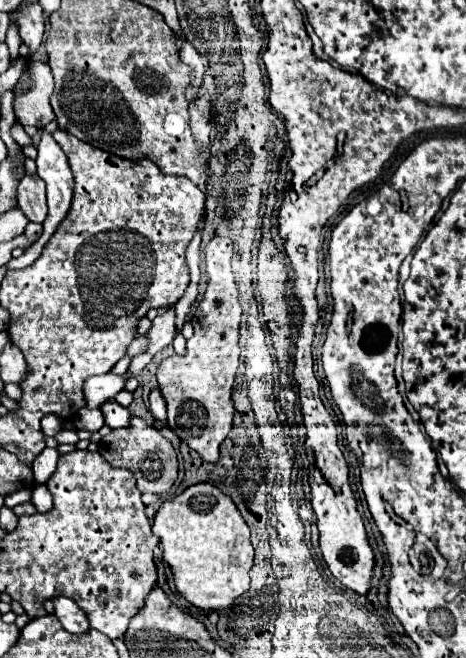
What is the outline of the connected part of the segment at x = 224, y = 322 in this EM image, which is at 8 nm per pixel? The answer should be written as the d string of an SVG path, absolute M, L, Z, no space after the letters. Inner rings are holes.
M215 236L205 246L203 260L209 282L203 300L191 318L195 334L187 340L187 350L183 356L173 354L157 368L159 390L167 402L167 424L207 462L215 462L219 458L219 444L227 438L235 412L231 390L239 366L241 306L231 272L231 254L233 250L229 238Z

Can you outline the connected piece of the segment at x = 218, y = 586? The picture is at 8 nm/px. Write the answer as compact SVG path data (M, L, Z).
M207 482L193 484L185 488L173 500L163 502L153 518L153 534L161 538L163 560L171 566L175 586L191 606L205 612L223 610L223 608L229 608L237 596L249 590L249 580L251 580L249 568L253 564L253 546L249 542L249 526L241 518L233 500L225 496L213 484L207 484Z

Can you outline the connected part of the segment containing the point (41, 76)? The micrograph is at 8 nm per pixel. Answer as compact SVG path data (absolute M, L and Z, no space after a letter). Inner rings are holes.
M29 60L29 80L31 86L27 92L17 94L13 100L17 122L23 126L45 128L49 122L55 120L49 98L53 94L53 74L49 64L41 60Z

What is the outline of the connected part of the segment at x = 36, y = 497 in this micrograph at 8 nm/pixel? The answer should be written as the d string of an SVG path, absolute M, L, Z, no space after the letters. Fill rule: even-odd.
M37 484L37 486L33 488L31 502L35 504L37 512L41 512L41 514L47 514L47 512L51 510L51 506L53 506L53 502L51 502L51 492L47 490L45 484Z

